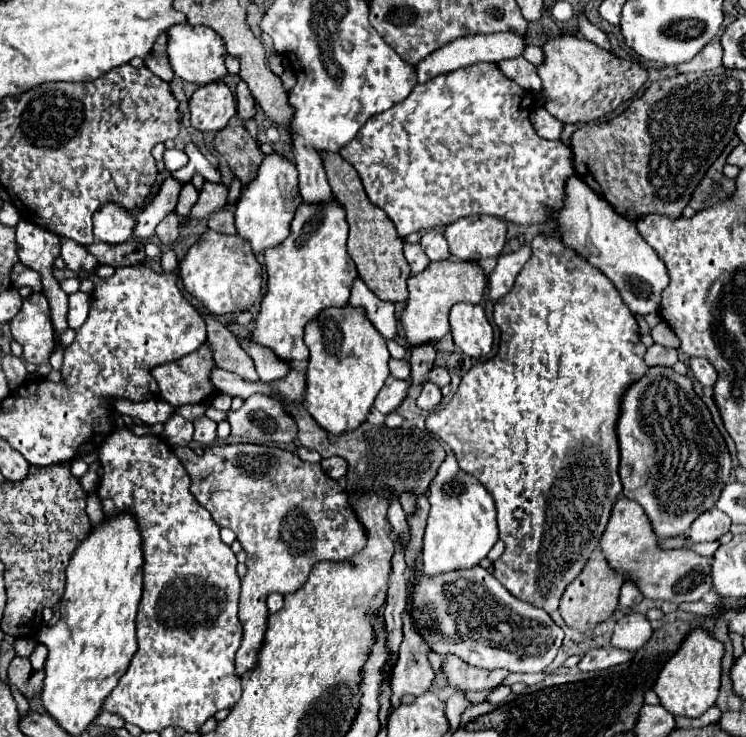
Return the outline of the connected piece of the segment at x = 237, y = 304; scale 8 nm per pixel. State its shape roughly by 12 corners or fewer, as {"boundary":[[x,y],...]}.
{"boundary":[[208,229],[180,263],[210,313],[246,311],[262,265],[238,235]]}

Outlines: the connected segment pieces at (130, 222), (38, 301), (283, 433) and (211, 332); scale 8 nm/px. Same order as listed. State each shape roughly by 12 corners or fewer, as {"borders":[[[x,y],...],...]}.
{"borders":[[[104,203],[94,213],[94,237],[124,243],[136,221],[116,205]],[[22,299],[10,333],[28,363],[48,363],[56,349],[48,299]],[[274,397],[228,411],[230,435],[290,445],[298,427]],[[202,313],[214,361],[248,381],[260,381],[238,339],[214,315]]]}

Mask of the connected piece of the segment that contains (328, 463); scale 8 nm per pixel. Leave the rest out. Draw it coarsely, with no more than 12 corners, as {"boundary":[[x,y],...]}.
{"boundary":[[342,457],[322,461],[326,475],[340,479],[348,471],[348,463]]}

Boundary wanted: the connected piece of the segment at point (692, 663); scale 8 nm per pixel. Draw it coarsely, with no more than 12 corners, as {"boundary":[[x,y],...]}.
{"boundary":[[692,631],[654,683],[674,717],[716,703],[724,645]]}

